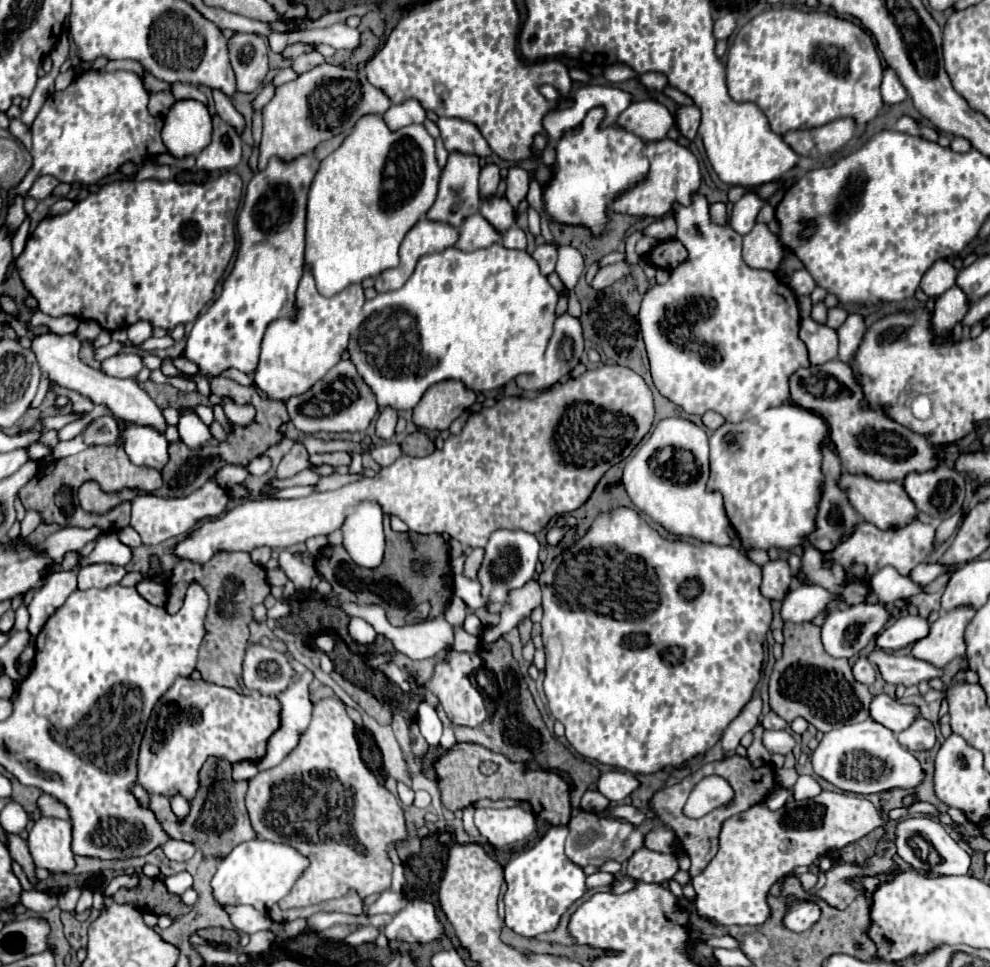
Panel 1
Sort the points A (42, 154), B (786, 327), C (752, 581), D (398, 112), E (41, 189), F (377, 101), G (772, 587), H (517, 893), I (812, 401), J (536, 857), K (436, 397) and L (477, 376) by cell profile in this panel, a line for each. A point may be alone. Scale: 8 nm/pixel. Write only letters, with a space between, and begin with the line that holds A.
A
B
C
D
E
F
G
H J
I
K
L

